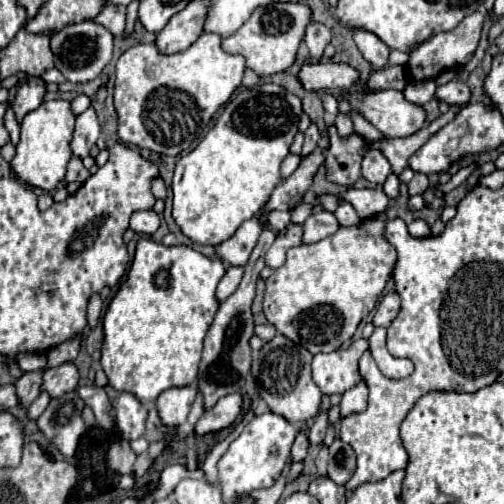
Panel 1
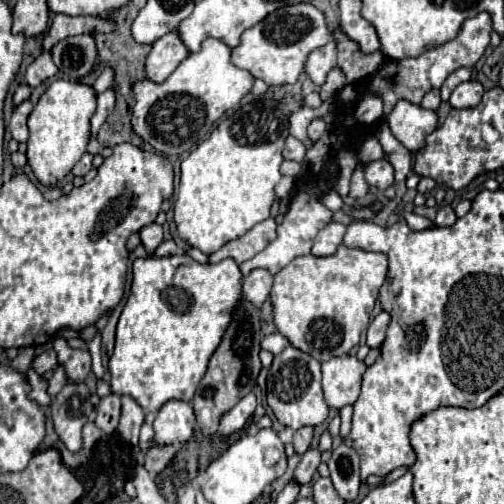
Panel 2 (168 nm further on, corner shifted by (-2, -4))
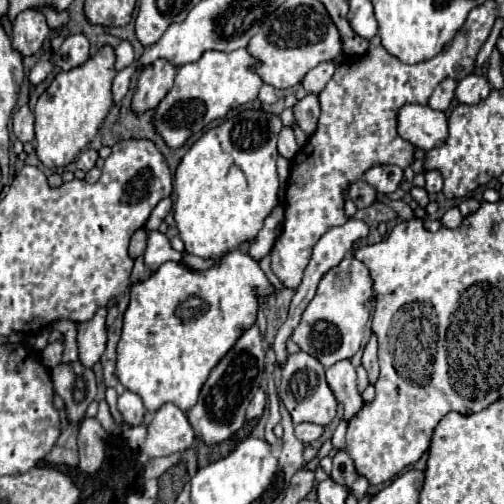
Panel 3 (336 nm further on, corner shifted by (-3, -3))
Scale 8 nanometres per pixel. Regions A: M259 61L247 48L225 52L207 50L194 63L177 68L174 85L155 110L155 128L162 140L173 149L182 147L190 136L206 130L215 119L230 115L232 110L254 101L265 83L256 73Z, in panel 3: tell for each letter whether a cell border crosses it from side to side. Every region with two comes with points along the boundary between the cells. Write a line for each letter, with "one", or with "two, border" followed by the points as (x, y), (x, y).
A: one

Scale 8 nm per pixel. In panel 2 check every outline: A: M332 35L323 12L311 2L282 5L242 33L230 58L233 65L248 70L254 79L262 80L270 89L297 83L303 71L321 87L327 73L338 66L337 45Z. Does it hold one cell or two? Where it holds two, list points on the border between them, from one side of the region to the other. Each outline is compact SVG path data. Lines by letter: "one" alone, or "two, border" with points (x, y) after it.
A: two, border (331, 38), (307, 55), (303, 66), (304, 70)

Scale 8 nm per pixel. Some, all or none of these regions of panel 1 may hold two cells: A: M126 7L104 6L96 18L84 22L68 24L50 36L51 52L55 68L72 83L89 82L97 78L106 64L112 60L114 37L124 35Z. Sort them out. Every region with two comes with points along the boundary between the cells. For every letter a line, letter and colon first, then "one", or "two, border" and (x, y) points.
A: two, border (91, 20), (105, 27), (114, 36)

